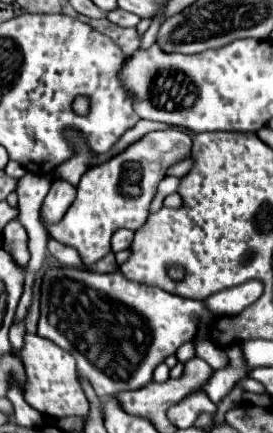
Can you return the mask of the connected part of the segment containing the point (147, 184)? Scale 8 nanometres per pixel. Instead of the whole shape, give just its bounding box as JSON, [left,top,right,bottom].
[49,129,191,265]

